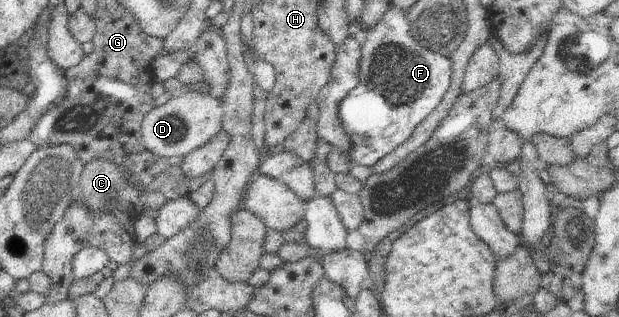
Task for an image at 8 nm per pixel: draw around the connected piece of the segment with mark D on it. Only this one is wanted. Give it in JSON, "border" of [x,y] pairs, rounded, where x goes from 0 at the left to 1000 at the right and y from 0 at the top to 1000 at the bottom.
{"border":[[[309,287],[255,325],[231,372],[226,445],[234,470],[257,489],[263,508],[276,492],[300,495],[310,473],[338,448],[359,407],[362,328],[341,297]]]}

